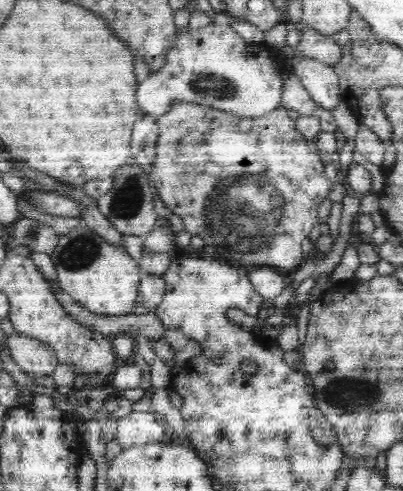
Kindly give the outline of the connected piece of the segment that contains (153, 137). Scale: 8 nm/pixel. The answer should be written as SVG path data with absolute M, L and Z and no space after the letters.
M145 114L136 120L132 129L131 157L137 165L154 163L158 137L157 118Z

